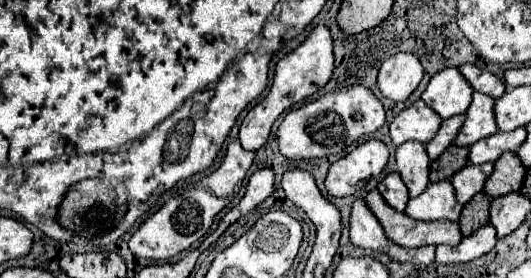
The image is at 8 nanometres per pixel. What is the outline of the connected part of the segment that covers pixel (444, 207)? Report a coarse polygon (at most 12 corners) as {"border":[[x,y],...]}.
{"border":[[450,181],[430,183],[404,213],[418,221],[458,221],[464,205]]}

